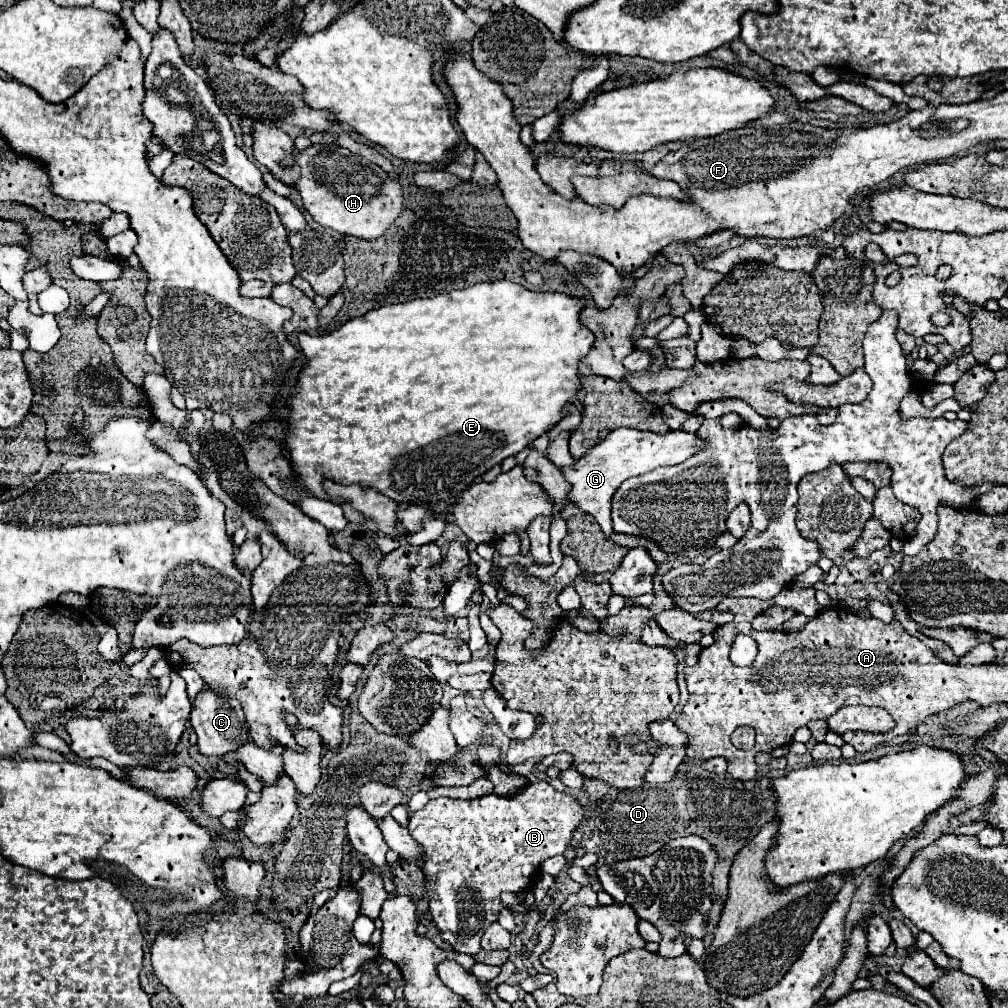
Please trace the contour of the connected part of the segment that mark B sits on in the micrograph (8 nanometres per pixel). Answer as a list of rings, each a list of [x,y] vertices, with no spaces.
[[[532,781],[512,797],[498,797],[492,793],[472,801],[448,797],[430,799],[424,809],[412,813],[408,829],[424,851],[422,871],[426,877],[426,893],[430,897],[430,913],[440,929],[442,941],[448,943],[456,953],[474,957],[478,963],[502,967],[508,961],[508,953],[490,953],[480,947],[482,933],[496,921],[498,911],[504,909],[500,895],[504,891],[522,893],[530,889],[536,875],[540,875],[542,861],[566,851],[582,819],[584,815],[580,803],[570,795],[558,793],[546,781]]]

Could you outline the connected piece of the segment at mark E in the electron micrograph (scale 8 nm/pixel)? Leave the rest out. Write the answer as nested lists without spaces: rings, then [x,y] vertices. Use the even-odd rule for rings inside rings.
[[[502,279],[492,283],[478,283],[478,285],[452,291],[452,293],[442,293],[432,299],[414,299],[408,303],[392,305],[392,307],[372,309],[368,315],[350,319],[340,329],[328,335],[312,337],[308,333],[300,333],[298,341],[304,351],[306,365],[298,373],[296,387],[288,399],[290,415],[284,419],[284,425],[288,431],[284,437],[286,453],[292,465],[292,471],[296,475],[296,481],[312,497],[326,499],[338,505],[342,505],[342,499],[334,499],[326,493],[324,479],[330,479],[340,485],[356,483],[356,485],[362,485],[364,489],[370,487],[370,489],[376,489],[380,495],[386,495],[388,499],[396,503],[406,503],[406,505],[424,505],[424,507],[438,509],[442,507],[442,503],[456,499],[456,495],[464,491],[464,487],[468,487],[472,481],[482,477],[492,465],[502,463],[506,457],[520,453],[540,433],[546,433],[552,425],[556,425],[564,417],[562,413],[564,405],[568,405],[580,389],[578,363],[588,353],[594,339],[594,335],[586,327],[582,327],[578,321],[580,309],[582,309],[580,301],[570,295],[528,291],[522,285]]]

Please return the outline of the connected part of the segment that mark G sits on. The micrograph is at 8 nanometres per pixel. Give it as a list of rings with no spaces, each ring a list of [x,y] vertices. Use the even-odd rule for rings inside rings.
[[[614,429],[604,441],[594,445],[584,457],[576,459],[574,465],[560,469],[564,473],[564,479],[572,487],[566,499],[572,505],[580,507],[584,513],[590,513],[600,523],[604,537],[608,539],[612,535],[610,499],[620,487],[620,483],[626,481],[628,477],[644,475],[660,465],[682,463],[684,459],[692,457],[700,447],[704,447],[704,443],[696,439],[694,433],[686,433],[686,431],[668,431],[666,435],[660,435],[638,429]]]

